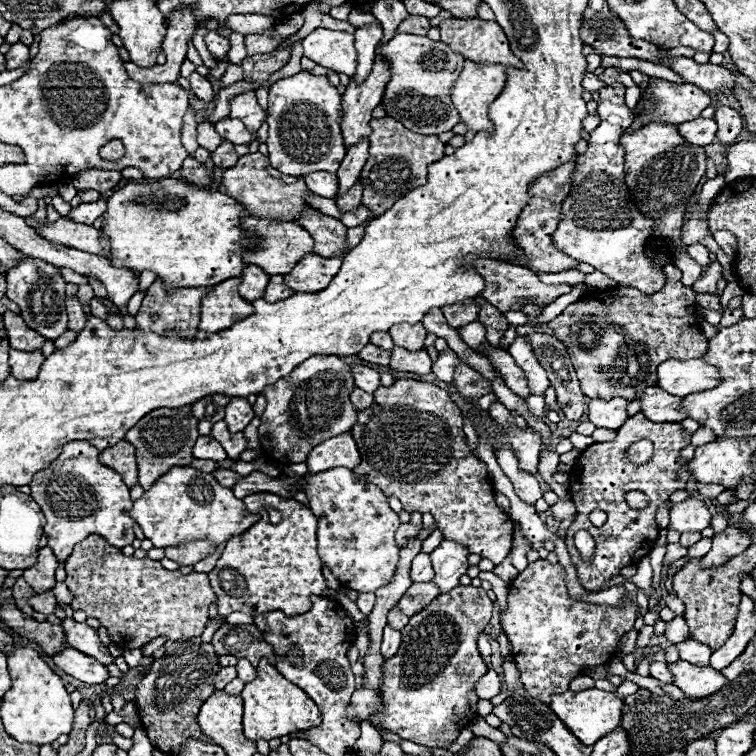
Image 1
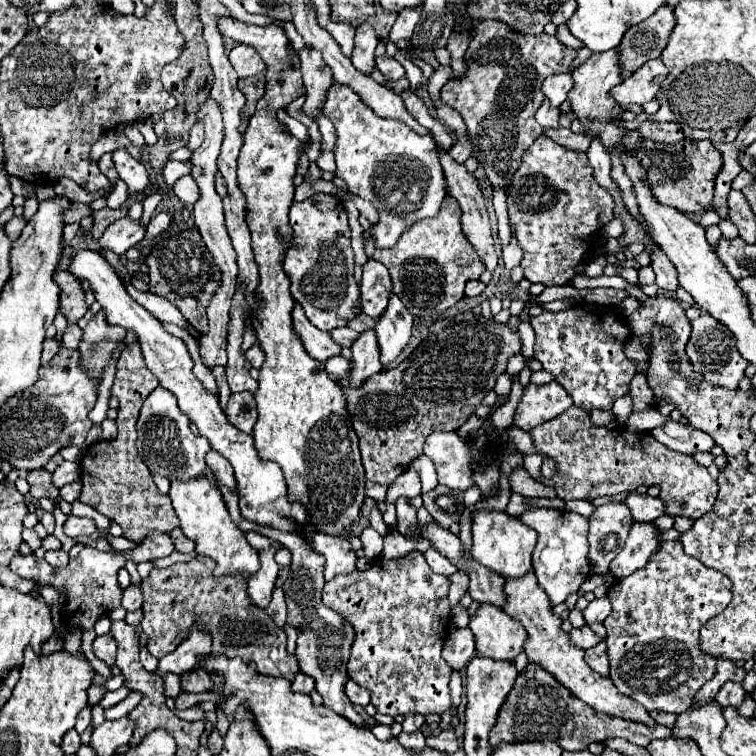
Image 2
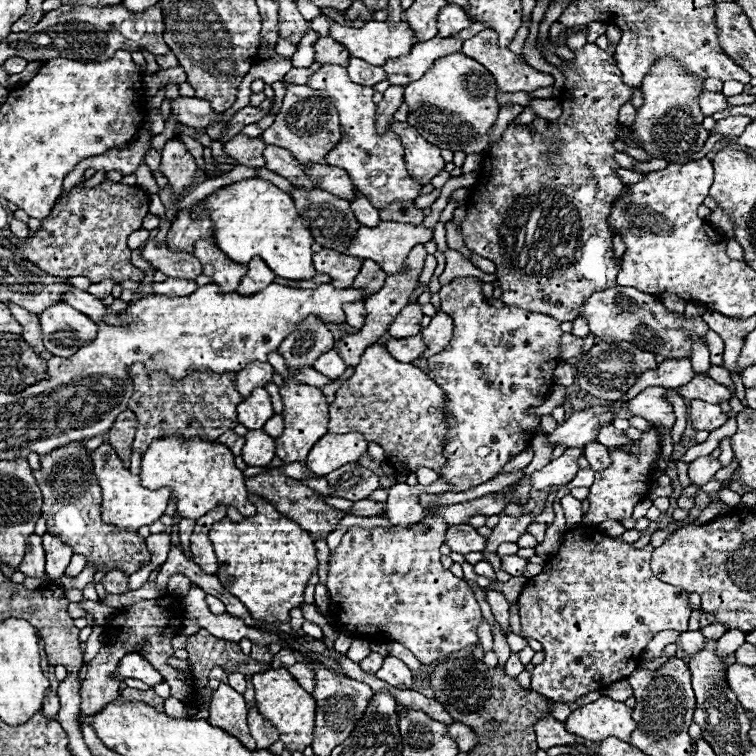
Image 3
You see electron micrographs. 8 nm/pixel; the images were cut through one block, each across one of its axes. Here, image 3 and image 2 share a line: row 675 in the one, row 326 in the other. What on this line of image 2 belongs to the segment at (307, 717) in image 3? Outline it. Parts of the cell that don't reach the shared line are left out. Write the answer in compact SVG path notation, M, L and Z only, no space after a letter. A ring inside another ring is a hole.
M220 16L218 30L226 38L250 44L266 62L266 94L258 100L256 112L250 118L238 158L238 184L248 202L246 222L252 234L252 250L260 272L256 292L264 300L264 306L252 312L258 344L266 352L258 378L260 388L254 396L258 406L258 422L252 432L254 446L262 460L280 464L288 484L290 502L302 502L306 494L308 524L300 526L298 534L308 536L314 532L326 532L334 536L348 536L350 532L352 540L352 526L360 518L360 508L366 498L366 472L360 458L358 436L348 420L340 386L330 380L322 362L312 360L304 352L304 346L292 330L290 312L294 308L294 298L290 294L290 280L282 270L286 244L292 238L292 228L288 226L288 210L294 198L292 178L296 174L298 152L304 150L306 144L282 132L276 110L286 108L292 100L304 94L300 62L288 56L286 32L276 24L254 26L240 22L234 16Z

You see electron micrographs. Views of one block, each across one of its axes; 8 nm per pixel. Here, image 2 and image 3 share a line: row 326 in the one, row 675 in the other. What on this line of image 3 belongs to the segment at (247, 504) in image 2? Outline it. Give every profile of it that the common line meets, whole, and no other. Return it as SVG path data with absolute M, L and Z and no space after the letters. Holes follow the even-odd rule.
M128 654L120 660L118 672L122 674L122 678L138 678L142 682L146 682L148 686L156 686L160 682L164 682L164 676L160 672L156 672L156 668L152 668L152 664L146 662L146 658L142 658L140 654Z

